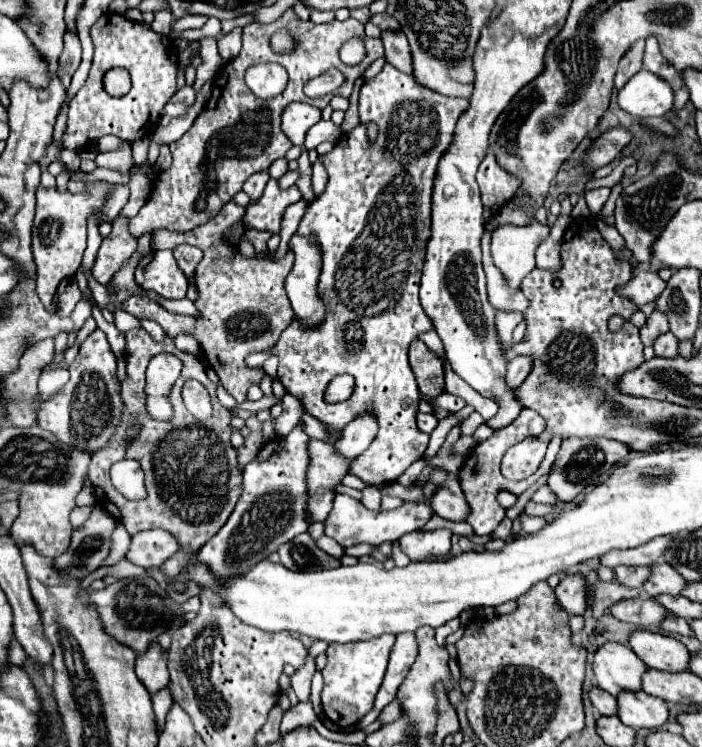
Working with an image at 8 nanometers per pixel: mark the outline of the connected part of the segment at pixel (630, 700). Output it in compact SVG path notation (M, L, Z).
M621 691L617 697L617 717L633 729L659 729L667 723L669 709L663 699L643 691Z

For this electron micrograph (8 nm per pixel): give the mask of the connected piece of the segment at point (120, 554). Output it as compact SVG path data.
M117 523L117 527L111 533L111 549L109 549L109 555L103 561L103 565L111 567L111 565L119 563L121 559L125 559L125 553L129 549L129 545L131 545L131 535L123 529L121 523Z

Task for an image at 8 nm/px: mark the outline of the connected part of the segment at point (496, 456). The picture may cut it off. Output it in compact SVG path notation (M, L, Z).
M523 409L513 423L509 423L509 425L503 427L503 429L497 429L489 439L477 443L477 447L467 456L459 471L459 483L461 489L463 489L463 493L465 493L465 499L467 499L467 503L469 503L469 509L471 509L471 513L467 515L465 521L475 529L477 535L489 535L489 533L493 533L493 529L503 521L505 509L503 509L503 507L499 505L499 501L497 501L497 493L499 493L499 491L509 491L509 493L513 493L513 495L519 497L519 495L521 495L529 485L533 485L541 475L549 473L549 469L551 469L551 465L553 465L553 461L555 461L555 455L557 455L557 451L559 451L559 447L561 447L561 441L563 441L559 435L553 435L553 437L551 437L551 443L549 443L549 449L547 449L547 459L545 459L545 461L541 463L541 467L539 467L531 477L527 477L525 481L509 483L509 481L501 475L501 471L499 471L501 457L505 455L507 447L511 447L511 445L515 445L515 443L531 437L531 435L541 435L543 431L545 431L545 419L543 419L537 411L533 411L533 409Z

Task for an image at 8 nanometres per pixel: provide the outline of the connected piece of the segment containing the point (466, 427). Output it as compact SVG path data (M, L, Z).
M473 411L473 413L461 423L461 433L463 433L463 435L473 435L473 431L475 431L481 423L483 423L483 417L481 417L477 411Z

